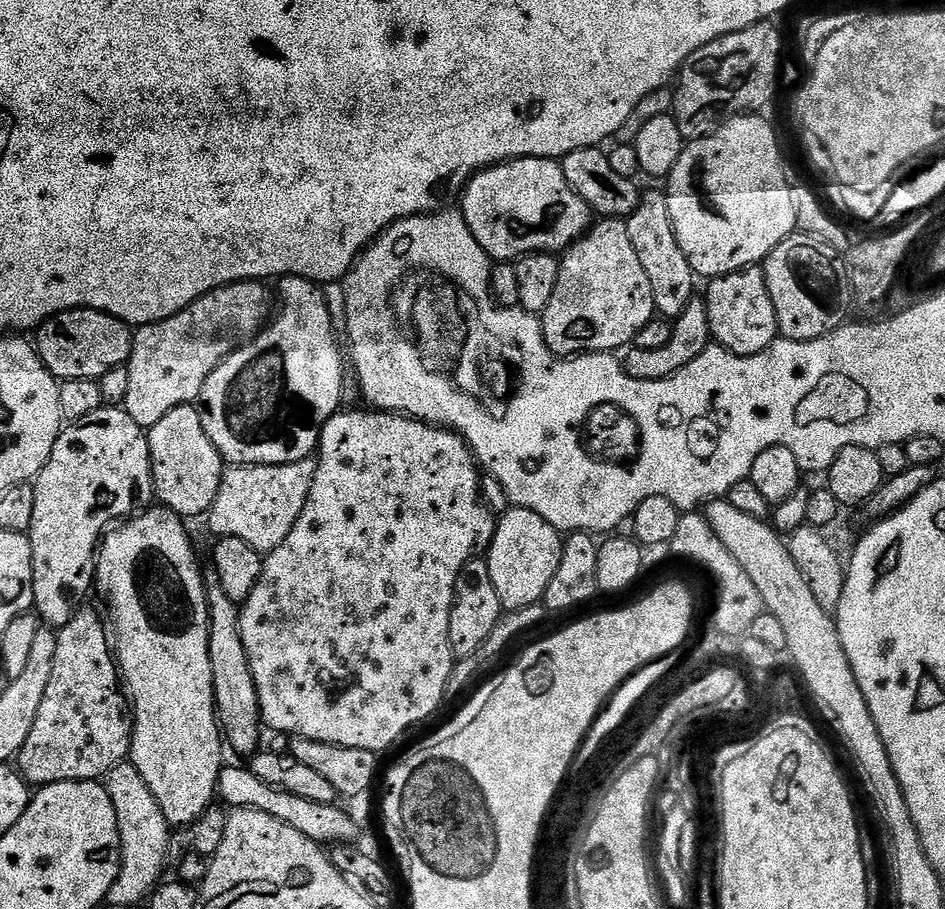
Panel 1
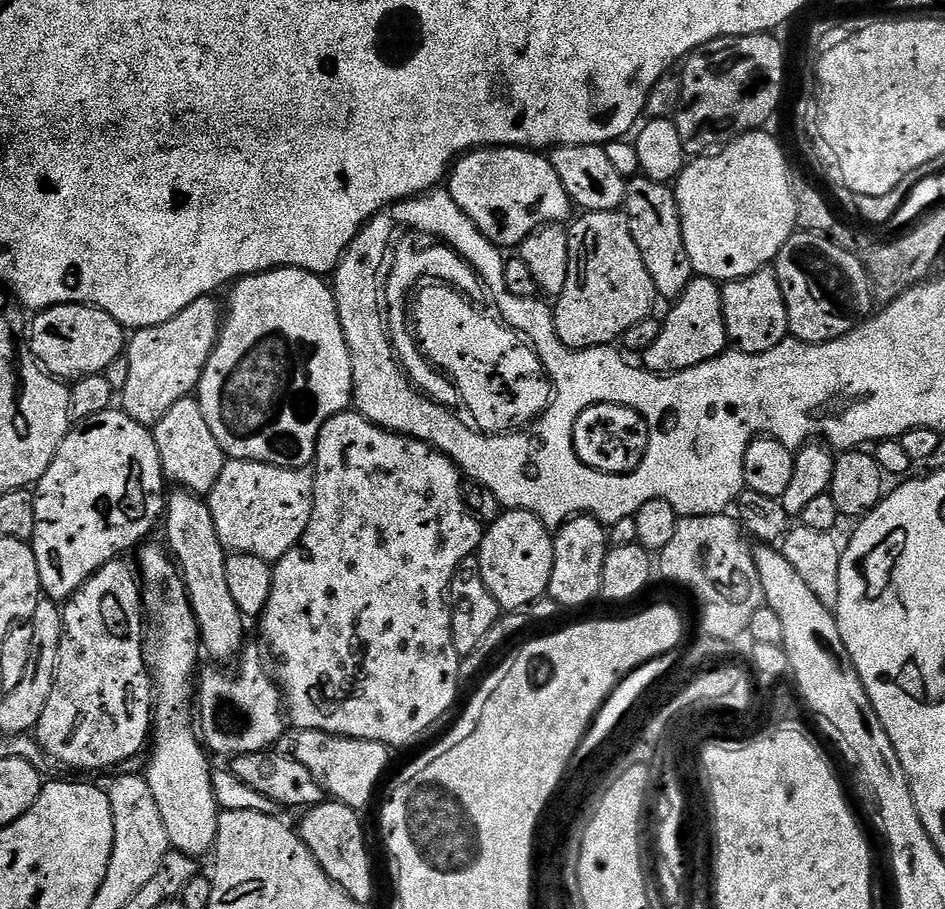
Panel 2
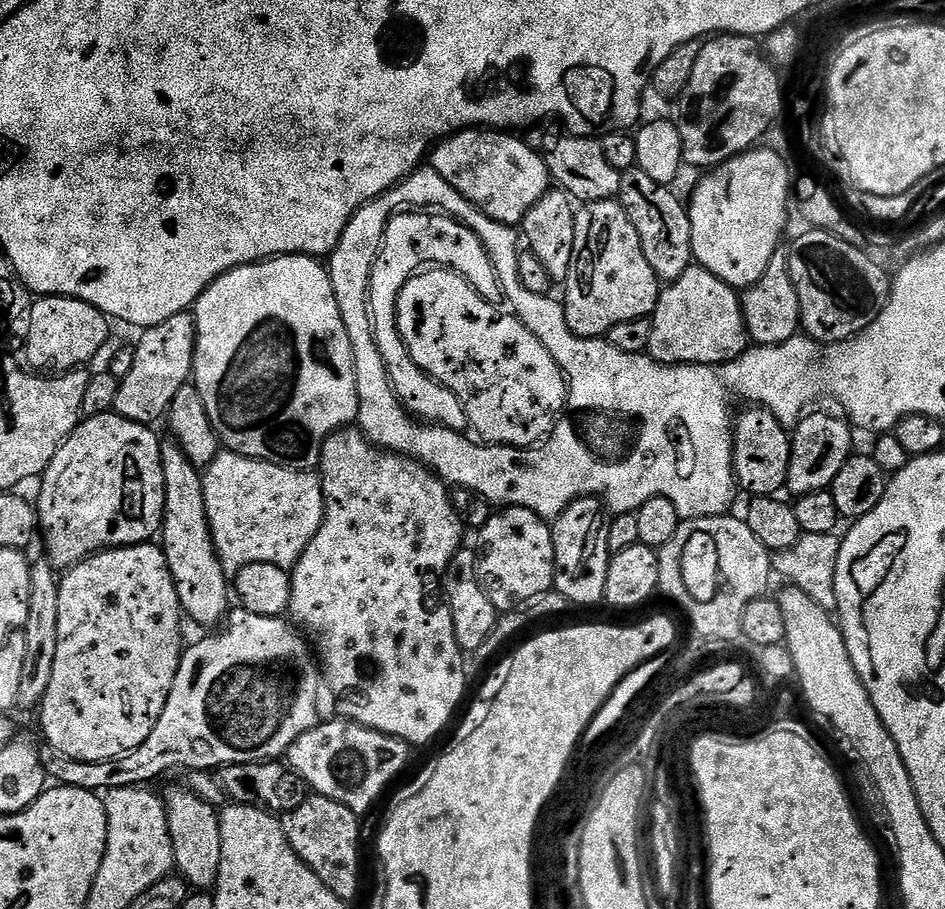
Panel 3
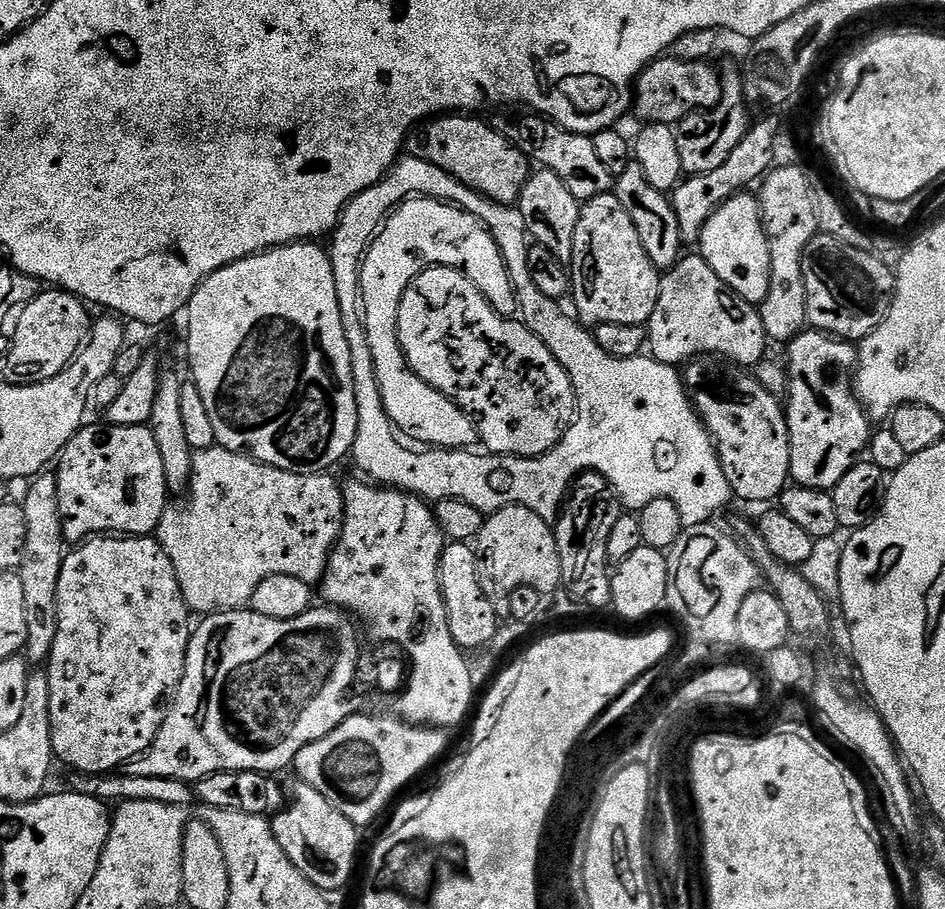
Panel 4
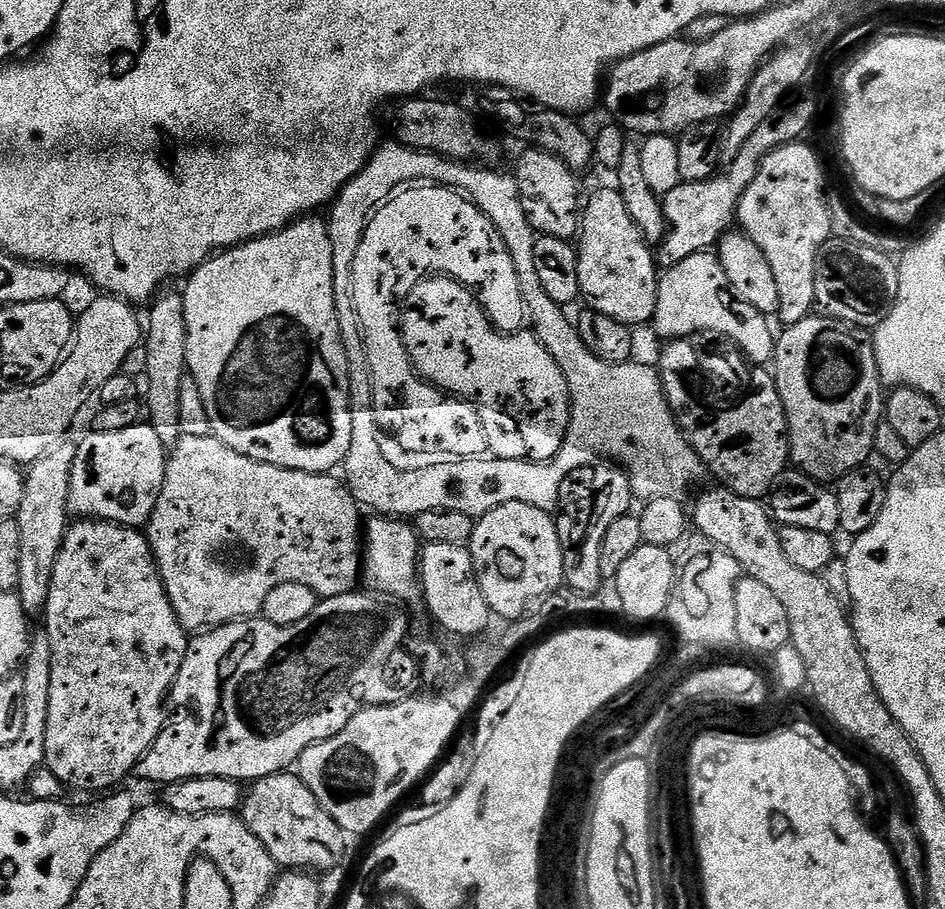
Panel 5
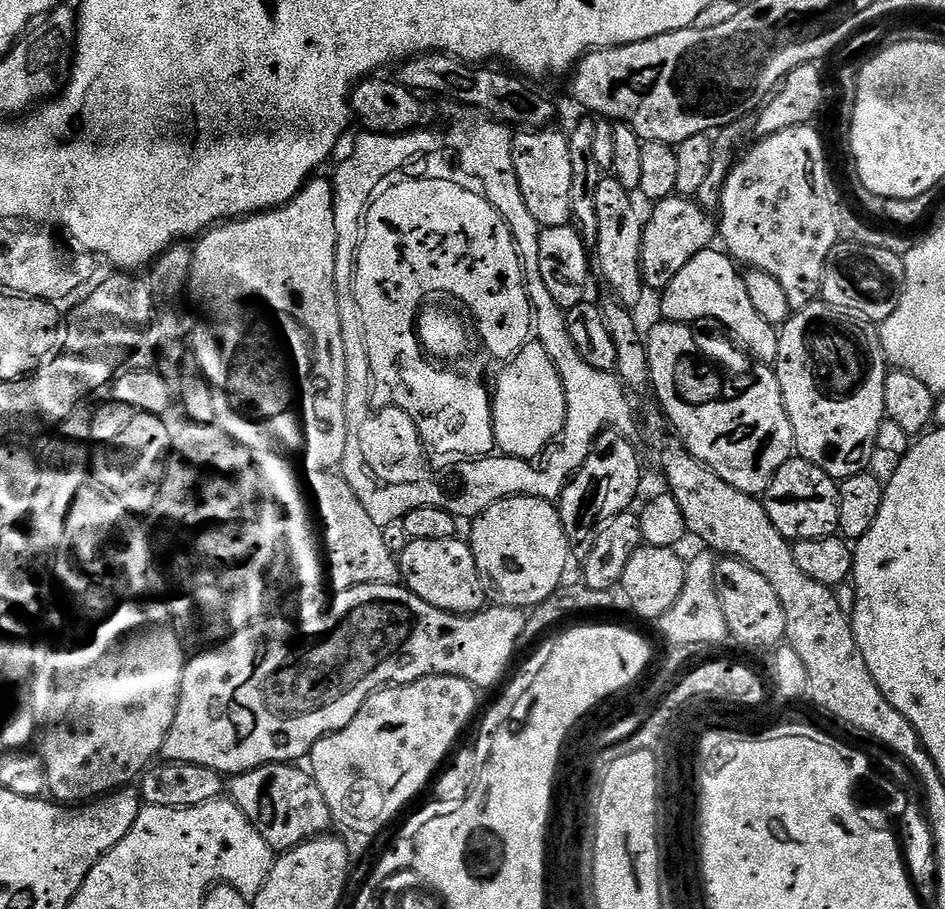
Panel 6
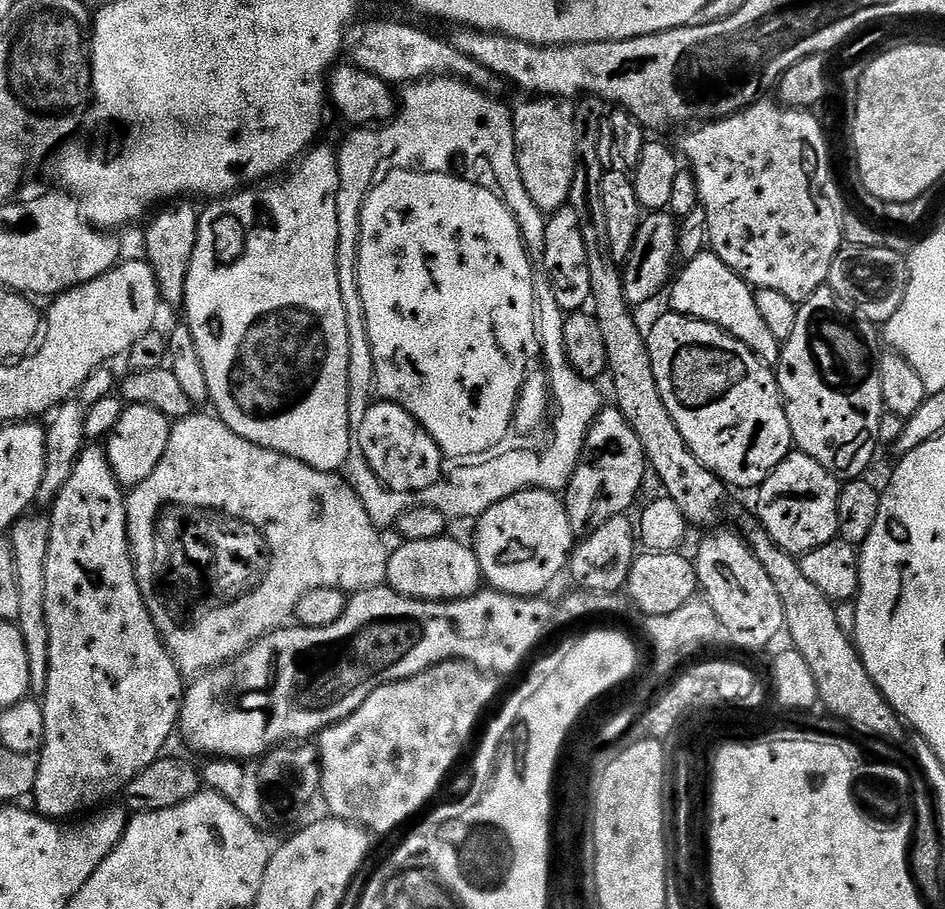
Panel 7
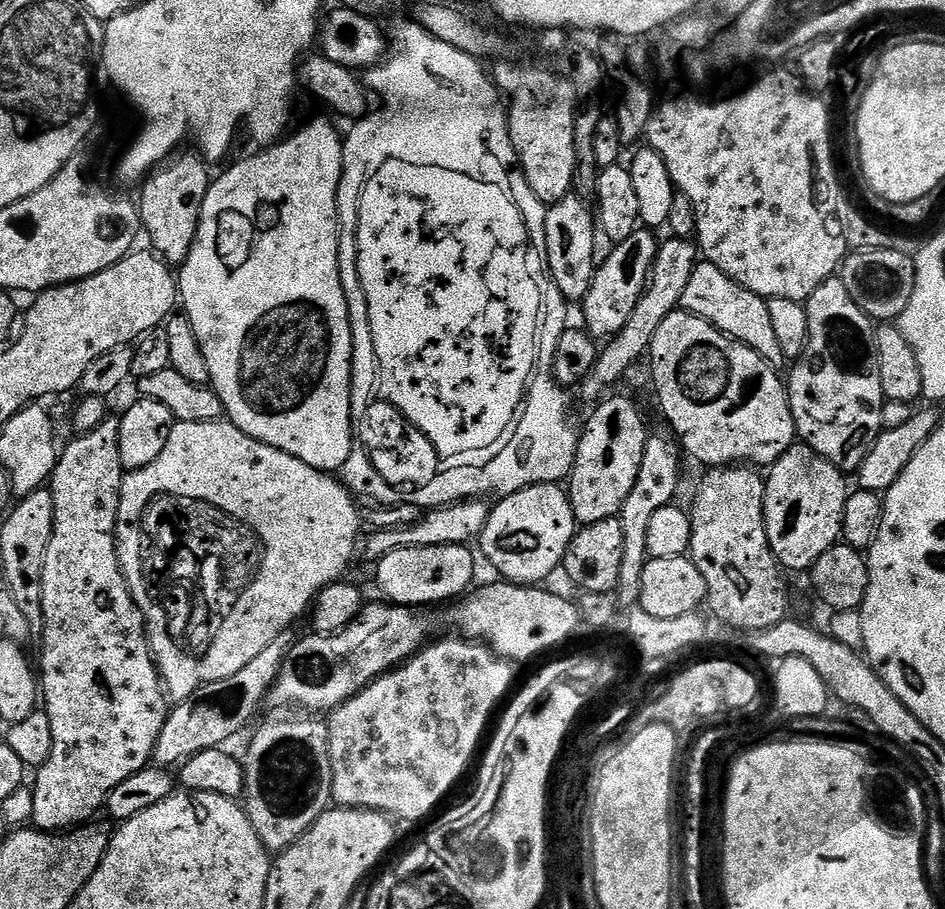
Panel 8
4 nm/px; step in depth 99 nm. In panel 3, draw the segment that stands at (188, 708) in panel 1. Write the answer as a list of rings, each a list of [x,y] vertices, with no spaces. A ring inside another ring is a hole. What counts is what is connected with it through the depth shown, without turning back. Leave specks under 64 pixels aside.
[[[180,786],[166,796],[170,838],[174,846],[175,871],[196,890],[208,890],[220,879],[222,866],[222,838],[217,809],[211,808],[202,798]]]

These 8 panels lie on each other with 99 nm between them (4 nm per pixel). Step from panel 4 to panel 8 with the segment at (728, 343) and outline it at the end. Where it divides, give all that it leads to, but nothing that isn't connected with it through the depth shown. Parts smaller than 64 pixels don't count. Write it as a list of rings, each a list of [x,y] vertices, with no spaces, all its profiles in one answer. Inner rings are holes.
[[[707,262],[697,263],[694,274],[690,274],[690,282],[686,282],[682,308],[685,312],[693,312],[695,316],[702,317],[719,332],[725,332],[747,348],[753,348],[766,363],[773,366],[785,363],[782,346],[778,346],[778,337],[770,318],[768,300],[734,282],[722,270],[718,270],[718,266]]]

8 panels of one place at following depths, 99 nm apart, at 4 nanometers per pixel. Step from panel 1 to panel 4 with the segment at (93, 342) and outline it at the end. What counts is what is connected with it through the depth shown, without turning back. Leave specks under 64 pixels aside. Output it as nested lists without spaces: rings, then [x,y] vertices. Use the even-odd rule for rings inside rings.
[[[63,290],[41,291],[32,301],[24,304],[22,318],[18,318],[18,326],[10,334],[14,342],[14,350],[8,353],[12,355],[10,369],[13,373],[16,372],[15,379],[20,382],[49,380],[58,375],[62,369],[67,368],[76,357],[76,353],[84,347],[90,335],[90,319],[88,320],[87,310],[89,311],[85,301]]]

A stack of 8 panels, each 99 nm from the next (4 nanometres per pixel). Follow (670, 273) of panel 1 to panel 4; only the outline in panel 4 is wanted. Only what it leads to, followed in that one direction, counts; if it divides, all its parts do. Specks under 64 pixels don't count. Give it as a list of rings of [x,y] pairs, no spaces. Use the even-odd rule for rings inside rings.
[[[629,162],[626,170],[622,170],[622,174],[615,177],[614,194],[618,202],[622,202],[626,214],[630,214],[630,222],[634,222],[634,230],[638,230],[638,238],[642,238],[642,250],[646,250],[646,258],[654,262],[657,270],[667,270],[677,264],[684,244],[678,230],[678,214],[674,214],[671,199],[665,193],[654,190],[650,182],[646,182],[642,166]]]

